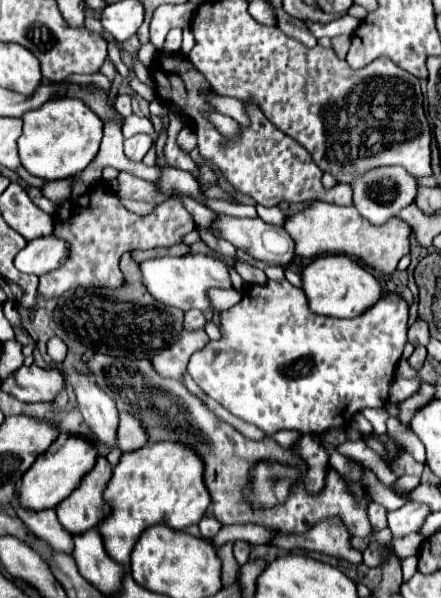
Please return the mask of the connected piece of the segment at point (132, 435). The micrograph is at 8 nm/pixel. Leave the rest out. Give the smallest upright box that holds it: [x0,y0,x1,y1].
[117,412,149,452]

